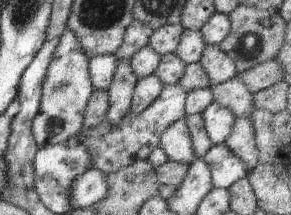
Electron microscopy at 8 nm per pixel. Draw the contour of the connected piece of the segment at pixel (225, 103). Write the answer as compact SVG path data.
M237 77L214 84L211 89L214 101L221 104L223 108L227 108L235 118L249 117L256 109L253 104L254 93L249 92L249 89Z

